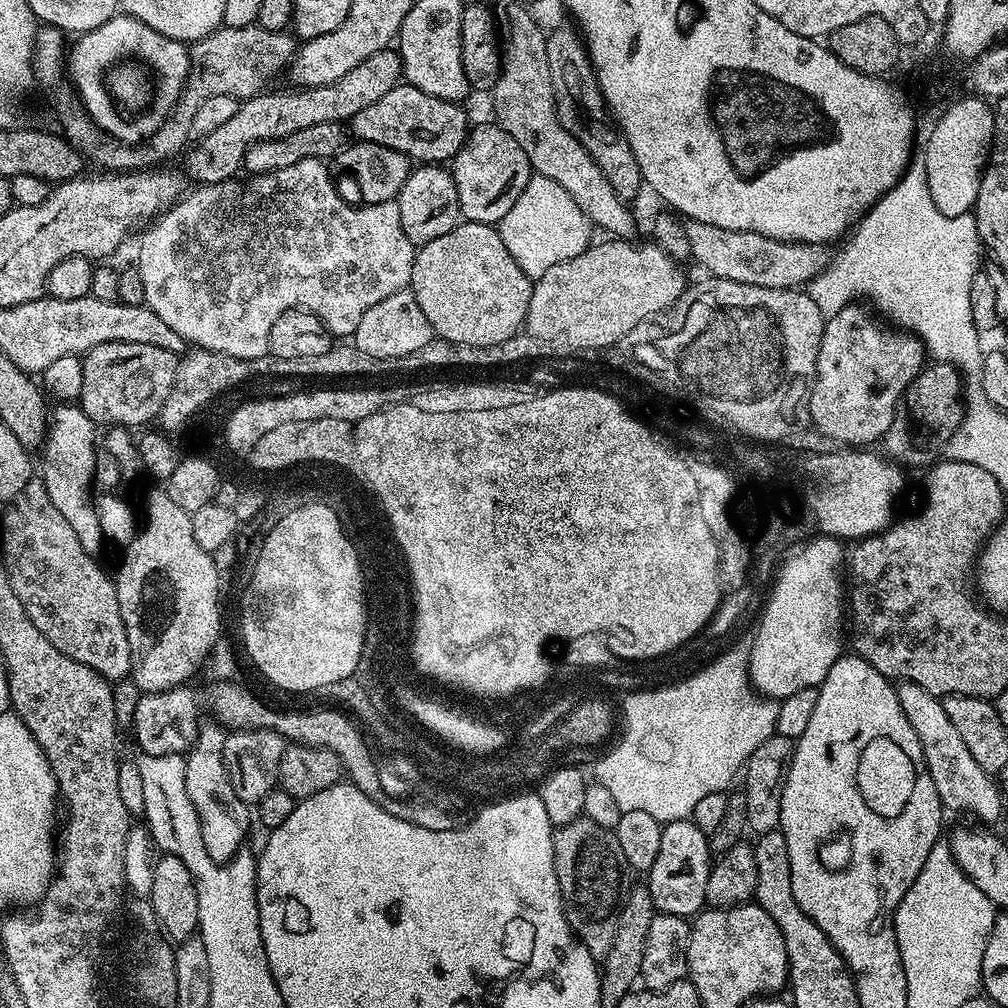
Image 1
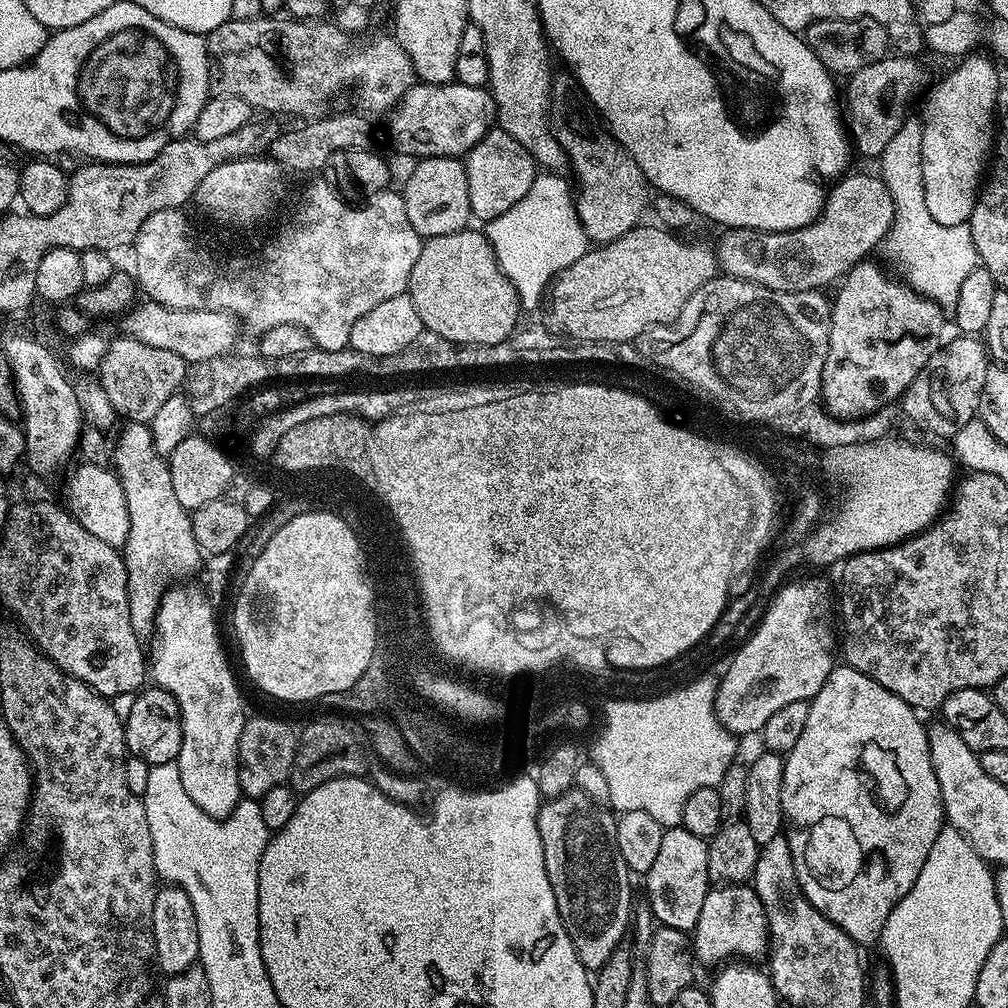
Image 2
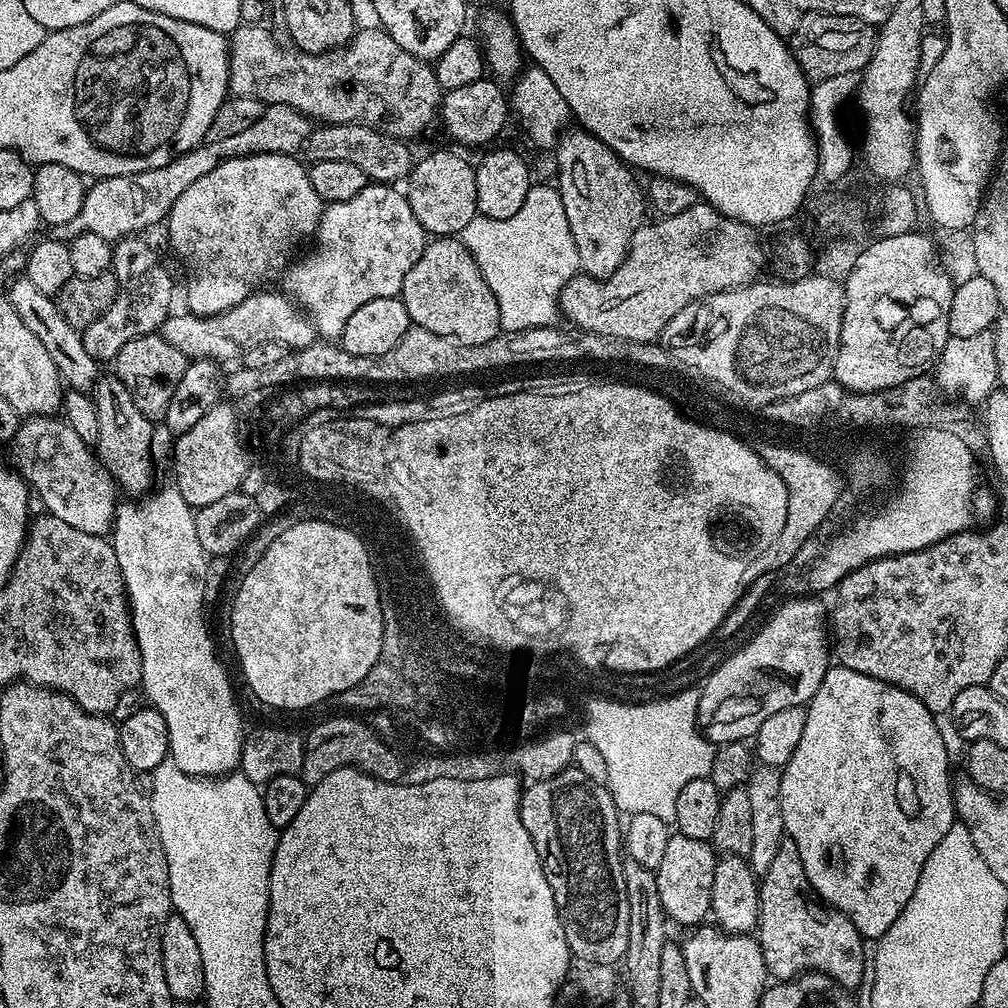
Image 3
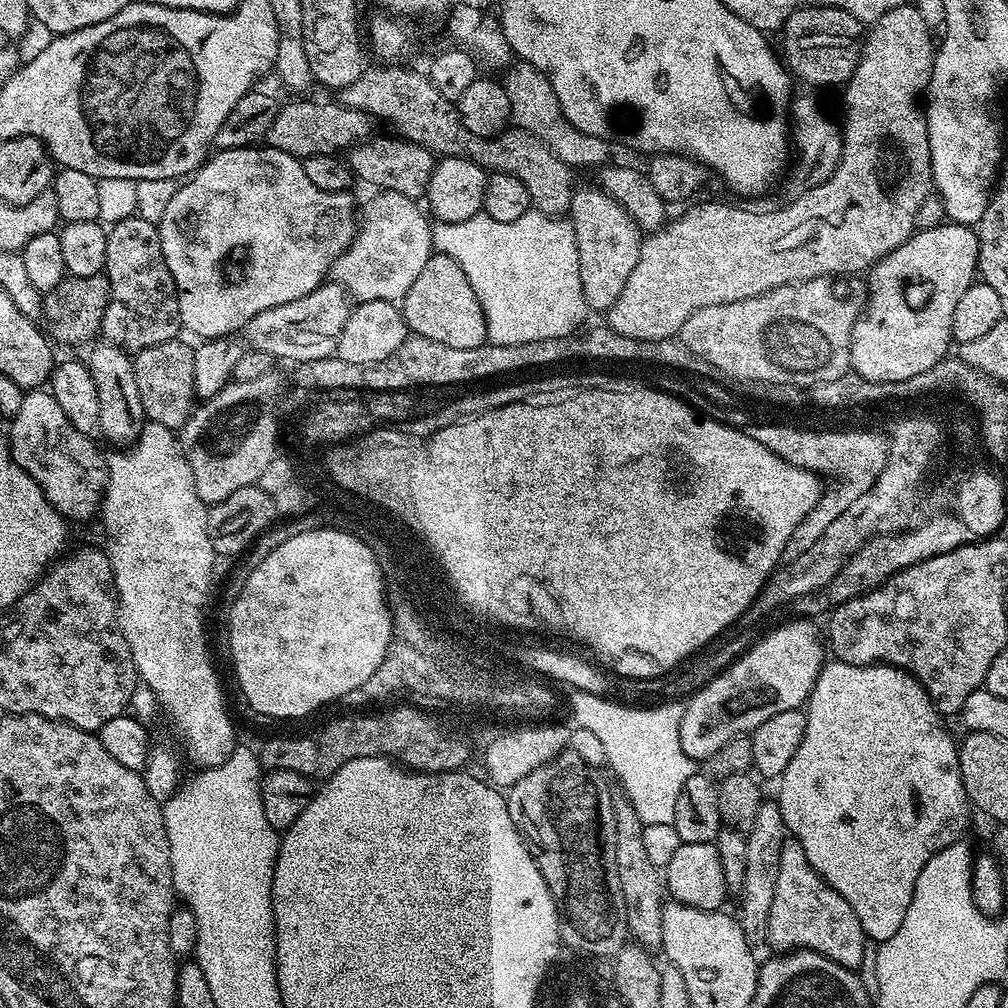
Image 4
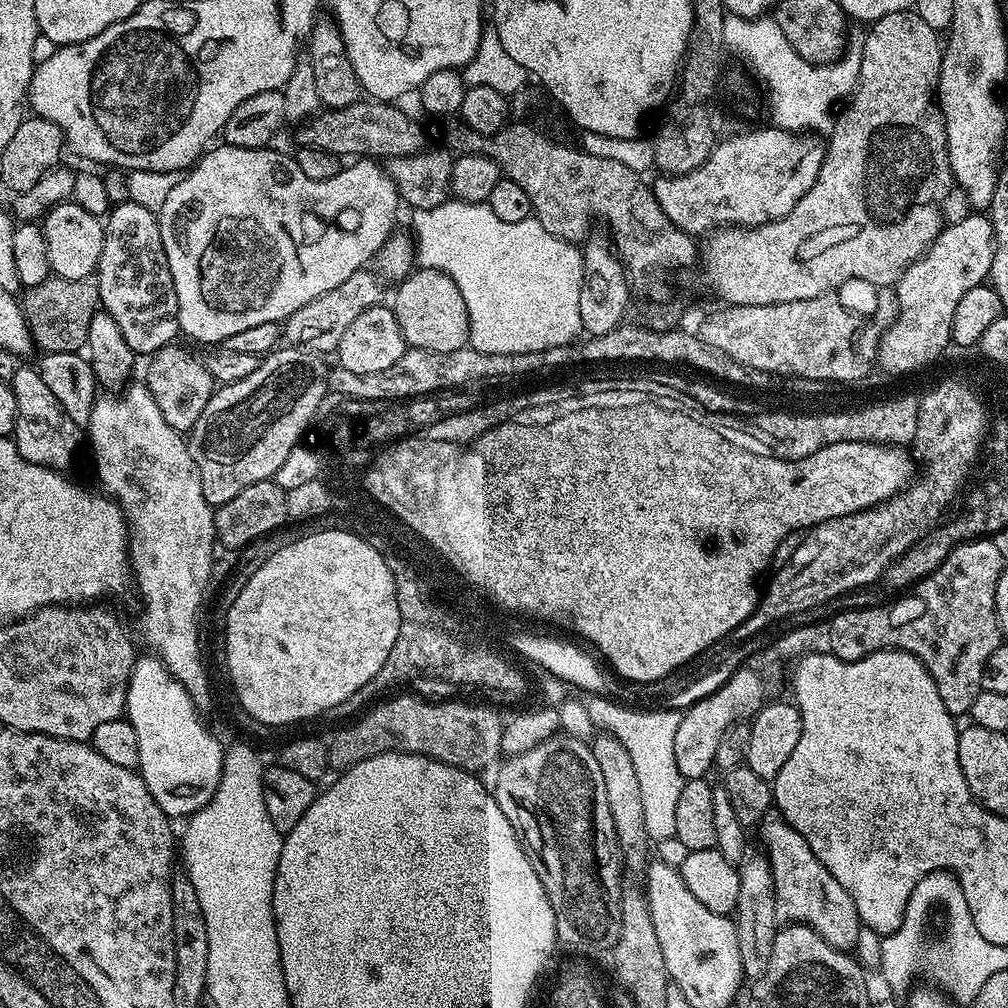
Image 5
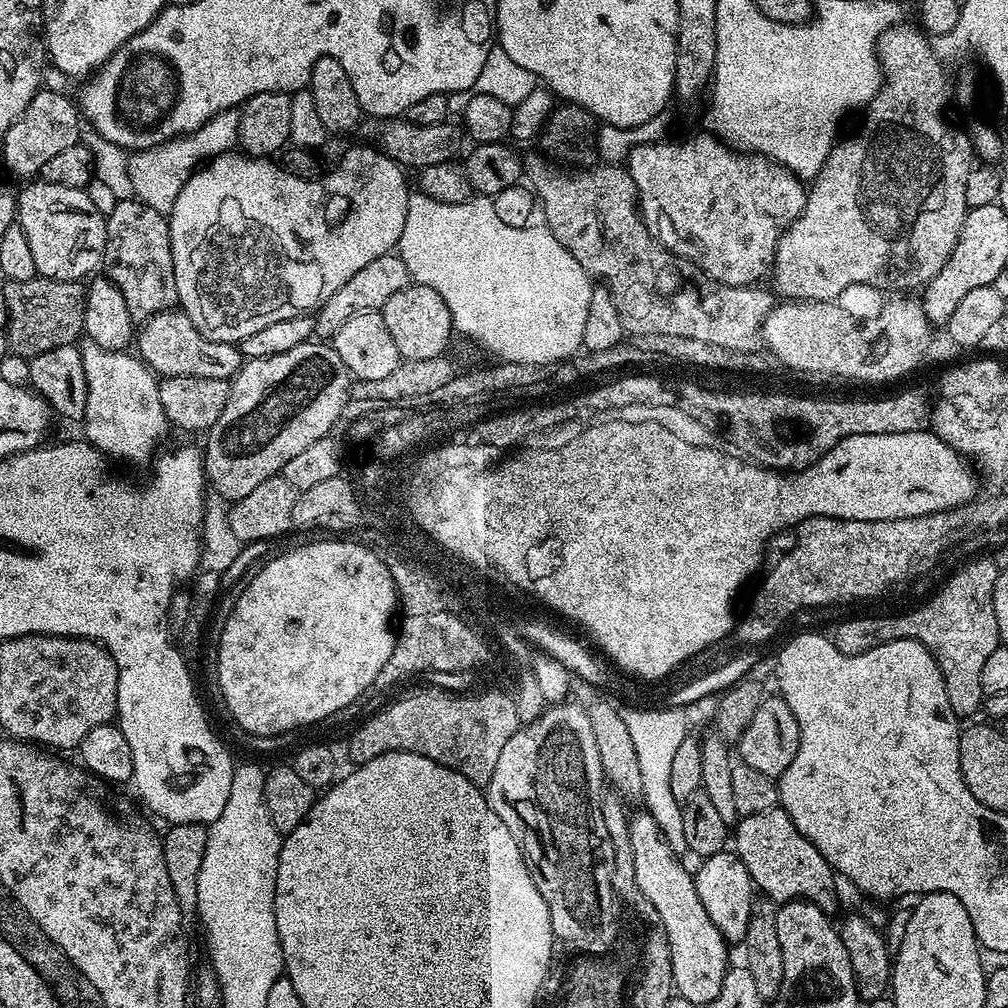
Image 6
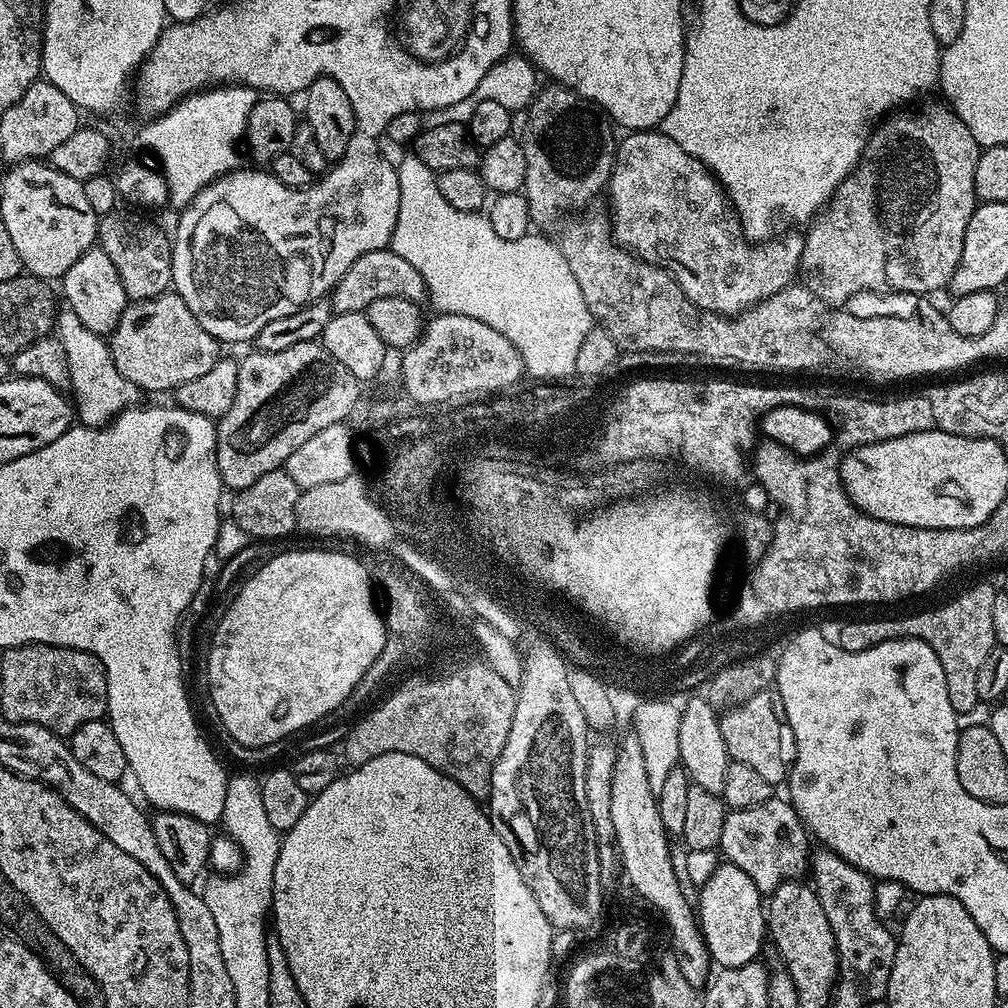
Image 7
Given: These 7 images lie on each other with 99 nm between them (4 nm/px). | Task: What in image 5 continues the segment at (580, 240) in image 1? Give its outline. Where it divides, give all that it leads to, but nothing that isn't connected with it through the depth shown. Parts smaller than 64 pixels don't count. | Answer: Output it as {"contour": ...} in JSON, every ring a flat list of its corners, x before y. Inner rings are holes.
{"contour":[[449,198,442,206,434,206,434,210,415,210,412,215,411,235,414,237,414,256,419,267,433,268,444,272,462,290,462,302,466,302,468,311,468,344,486,354,526,354,527,352,545,352,563,344,572,344,576,335,582,332,582,314,578,314,578,294,584,288,584,257,575,243,550,234,540,225,540,221,529,218,522,222,502,222,488,203,465,204,462,200]]}

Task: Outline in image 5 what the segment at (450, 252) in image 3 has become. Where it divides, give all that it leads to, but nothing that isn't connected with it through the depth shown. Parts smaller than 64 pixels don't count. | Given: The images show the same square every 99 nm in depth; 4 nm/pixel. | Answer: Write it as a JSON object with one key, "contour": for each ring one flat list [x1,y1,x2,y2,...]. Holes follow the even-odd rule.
{"contour":[[417,267,395,285,396,301,390,304,398,318,402,338,408,348,431,352,449,352,468,344,468,311,462,302,462,290,444,272,433,268]]}

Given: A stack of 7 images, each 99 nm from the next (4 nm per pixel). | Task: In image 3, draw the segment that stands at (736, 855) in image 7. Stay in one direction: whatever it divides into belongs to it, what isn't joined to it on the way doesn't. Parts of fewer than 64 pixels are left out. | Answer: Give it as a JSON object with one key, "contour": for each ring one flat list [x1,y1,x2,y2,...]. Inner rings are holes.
{"contour":[[790,838,778,846,778,855,770,861,770,870,766,870,758,880,760,885,760,913,756,919,754,938,760,943,762,958,768,967,769,977,777,981,793,980,804,972,821,972,845,990,856,990,862,982,863,950,865,937,854,926,852,917,824,903,817,896,806,878,802,866,802,854]]}

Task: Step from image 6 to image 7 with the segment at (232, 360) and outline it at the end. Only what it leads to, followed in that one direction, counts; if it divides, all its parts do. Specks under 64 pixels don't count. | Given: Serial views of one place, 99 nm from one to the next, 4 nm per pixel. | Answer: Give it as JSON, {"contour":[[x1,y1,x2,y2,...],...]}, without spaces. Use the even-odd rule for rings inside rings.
{"contour":[[169,290,149,300,129,303,110,337,114,366,124,378,130,378,141,393,171,393,182,382,210,374,210,366,222,359,221,341,202,328,186,302]]}

